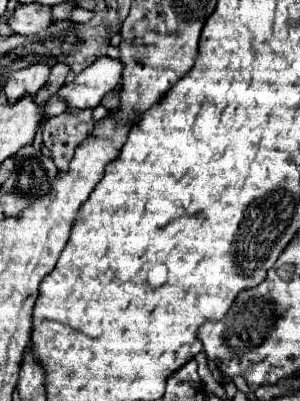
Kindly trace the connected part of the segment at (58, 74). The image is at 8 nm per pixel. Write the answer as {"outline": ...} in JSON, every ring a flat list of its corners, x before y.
{"outline":[[58,62,58,64,54,64,52,66,52,72,50,72,50,78,48,78,48,98,52,96,52,94,56,94,58,92,58,88,62,88,64,86,64,82,66,82,66,76,70,74,70,66,68,64,64,64,64,62]]}

